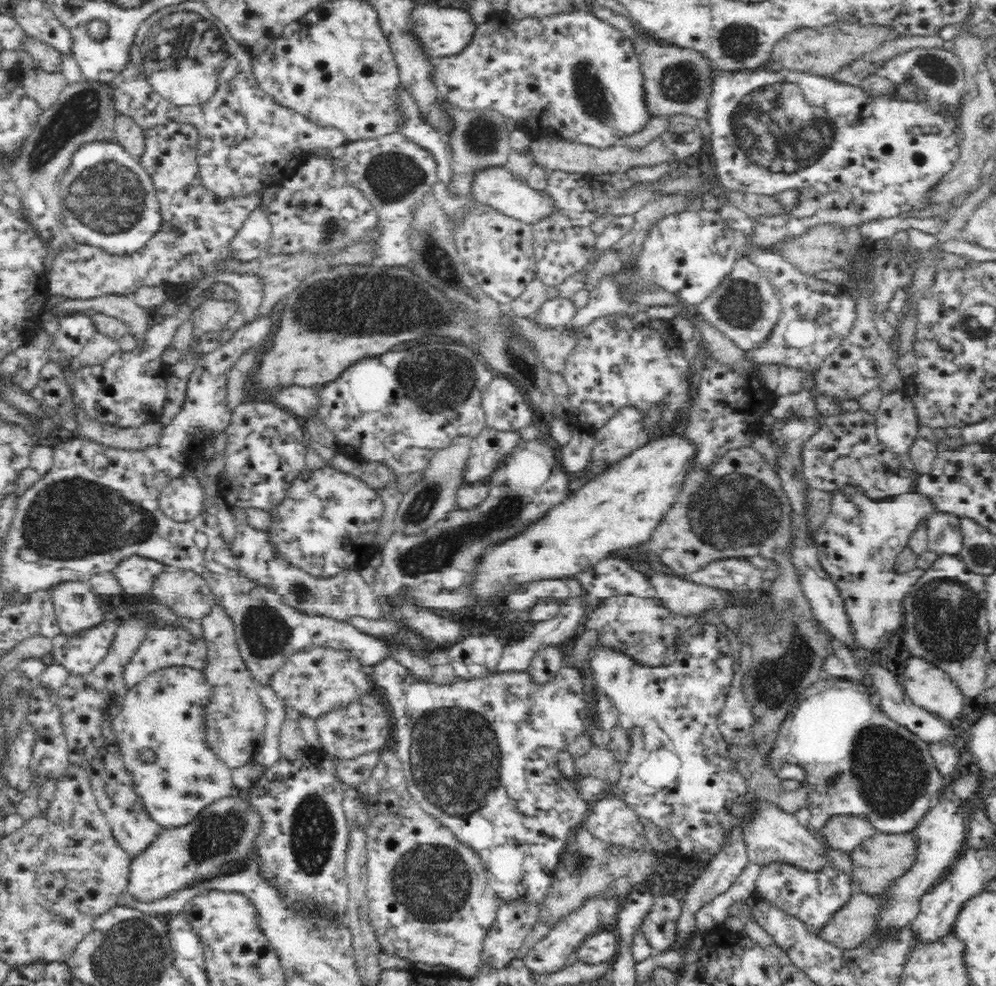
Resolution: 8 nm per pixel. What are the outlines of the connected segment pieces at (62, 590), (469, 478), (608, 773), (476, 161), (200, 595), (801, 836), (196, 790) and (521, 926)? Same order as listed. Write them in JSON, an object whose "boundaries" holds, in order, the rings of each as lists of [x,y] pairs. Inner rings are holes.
{"boundaries":[[[[65,580],[47,588],[62,634],[90,630],[106,620],[87,581]]],[[[486,426],[479,435],[476,436],[466,457],[463,471],[461,472],[460,485],[466,486],[472,483],[485,482],[490,475],[500,468],[505,457],[516,449],[516,444],[522,444],[517,431],[499,431]]],[[[603,744],[602,748],[591,747],[584,756],[574,761],[574,768],[580,775],[596,777],[611,785],[620,776],[621,763],[614,758],[606,744]]],[[[441,96],[437,98],[437,101],[444,109],[451,124],[448,132],[446,132],[446,140],[454,174],[452,174],[452,182],[447,185],[448,196],[471,197],[472,182],[476,178],[476,172],[480,172],[484,168],[494,168],[494,166],[503,167],[513,152],[510,147],[512,130],[506,124],[510,118],[487,108],[483,110],[456,108],[450,101],[446,101]]],[[[166,566],[153,576],[152,596],[172,607],[180,616],[200,621],[217,604],[208,581],[184,568]]],[[[758,797],[738,799],[729,803],[729,816],[733,819],[733,829],[740,831],[746,845],[749,861],[761,867],[772,862],[780,861],[796,864],[796,867],[807,871],[818,870],[822,865],[832,862],[826,855],[826,847],[817,841],[807,828],[802,826],[796,815],[784,812],[776,804]]],[[[184,665],[161,668],[127,689],[122,705],[113,717],[112,728],[124,762],[128,762],[128,770],[132,770],[134,774],[136,790],[152,819],[161,827],[182,826],[190,822],[207,804],[236,791],[231,767],[206,742],[206,714],[207,706],[212,702],[212,694],[214,689],[203,669]],[[142,750],[152,750],[156,758],[144,762]]],[[[524,899],[501,901],[483,940],[481,959],[492,969],[502,969],[517,959],[524,938],[538,921],[539,905]]]]}

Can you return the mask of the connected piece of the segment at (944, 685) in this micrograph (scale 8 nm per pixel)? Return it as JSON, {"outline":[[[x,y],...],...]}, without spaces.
{"outline":[[[912,657],[908,660],[900,683],[914,703],[919,704],[924,710],[935,714],[944,721],[956,718],[964,710],[965,695],[963,692],[946,672],[935,664],[928,662],[928,659]]]}

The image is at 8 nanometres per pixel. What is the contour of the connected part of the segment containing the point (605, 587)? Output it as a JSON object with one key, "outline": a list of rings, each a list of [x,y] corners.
{"outline":[[[617,555],[601,561],[594,568],[574,577],[580,578],[584,589],[588,590],[588,594],[595,601],[620,595],[660,599],[648,576],[632,568],[628,561],[620,559]]]}

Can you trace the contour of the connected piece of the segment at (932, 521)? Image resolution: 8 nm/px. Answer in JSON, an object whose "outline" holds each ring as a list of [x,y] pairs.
{"outline":[[[936,511],[927,522],[927,539],[928,539],[928,550],[940,554],[959,554],[962,550],[962,535],[960,534],[960,529],[958,529],[958,524],[960,524],[959,518],[950,513]]]}

